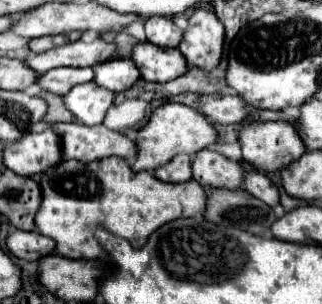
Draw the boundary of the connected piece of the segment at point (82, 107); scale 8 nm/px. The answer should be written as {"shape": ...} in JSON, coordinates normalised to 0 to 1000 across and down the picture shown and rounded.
{"shape":[[[276,266],[196,313],[196,339],[208,365],[258,411],[307,411],[351,339],[351,319],[351,299],[326,299],[320,286],[301,286],[289,266]]]}

